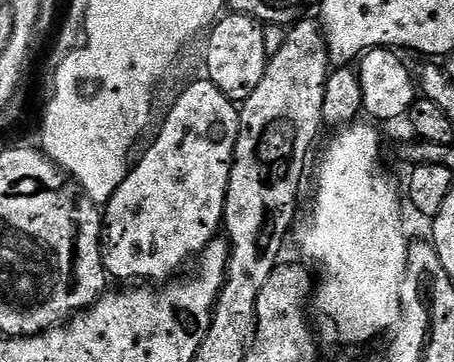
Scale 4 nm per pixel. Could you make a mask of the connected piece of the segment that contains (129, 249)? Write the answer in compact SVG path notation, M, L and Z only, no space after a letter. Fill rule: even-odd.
M201 77L174 101L157 140L146 149L141 160L136 160L123 185L119 185L104 204L101 260L106 276L129 279L125 281L148 281L153 285L172 280L188 259L196 260L205 246L218 238L223 227L227 185L240 128L238 104L228 99L208 78Z

